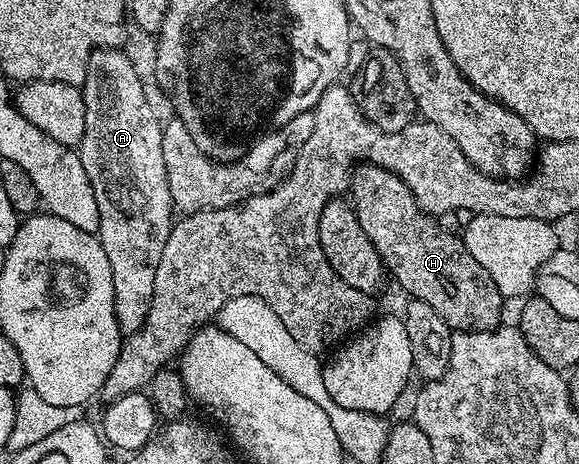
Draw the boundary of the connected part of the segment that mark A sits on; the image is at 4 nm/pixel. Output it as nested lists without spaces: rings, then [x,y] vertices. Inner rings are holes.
[[[104,48],[91,53],[81,87],[85,100],[85,136],[78,144],[77,153],[85,168],[85,176],[89,176],[89,184],[93,184],[93,196],[97,196],[97,237],[101,248],[105,248],[105,256],[109,256],[109,269],[113,272],[117,324],[120,331],[128,335],[138,332],[147,319],[153,296],[153,276],[157,276],[161,251],[165,248],[165,240],[169,240],[171,235],[173,207],[165,172],[165,156],[161,156],[164,123],[159,122],[147,99],[147,90],[143,87],[138,68],[131,63],[130,56],[123,52],[119,48]]]

